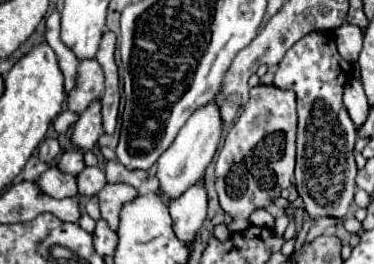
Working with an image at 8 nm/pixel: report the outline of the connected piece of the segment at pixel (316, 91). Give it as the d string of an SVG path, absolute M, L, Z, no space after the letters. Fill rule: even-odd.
M311 32L303 36L297 44L293 44L283 60L277 66L273 84L277 88L289 88L297 94L297 112L299 112L299 132L297 132L297 168L295 168L295 186L299 196L303 198L303 208L309 218L345 218L349 206L353 204L355 194L355 140L357 130L353 120L349 118L347 108L343 106L343 88L351 78L351 64L337 56L335 40L325 32Z

